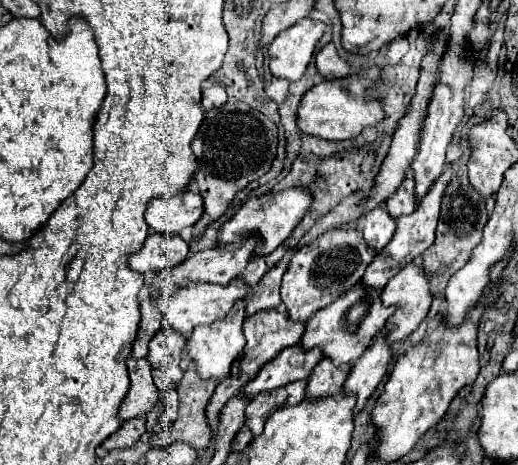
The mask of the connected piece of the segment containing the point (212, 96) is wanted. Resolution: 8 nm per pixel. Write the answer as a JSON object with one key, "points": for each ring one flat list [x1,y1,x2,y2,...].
{"points":[[206,85,202,89,202,107,204,107,204,111,210,111,214,107,224,105,226,99,228,99,228,95,226,95,226,89,222,85]]}

